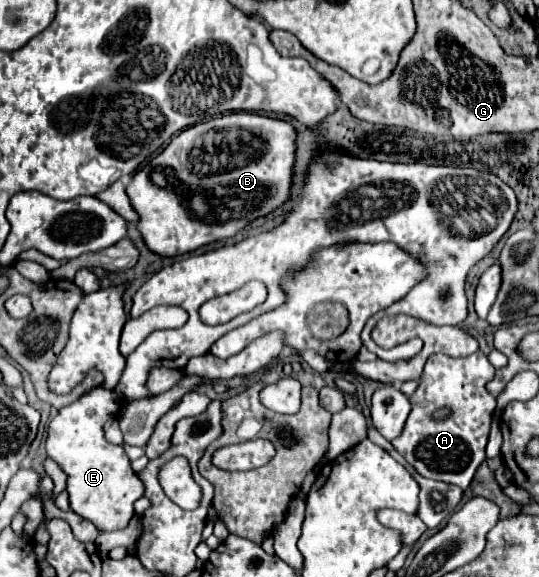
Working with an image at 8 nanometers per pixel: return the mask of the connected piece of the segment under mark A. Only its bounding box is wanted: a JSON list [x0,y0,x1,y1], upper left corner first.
[392,351,496,489]

